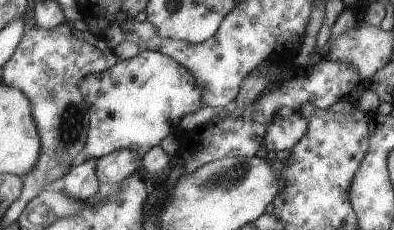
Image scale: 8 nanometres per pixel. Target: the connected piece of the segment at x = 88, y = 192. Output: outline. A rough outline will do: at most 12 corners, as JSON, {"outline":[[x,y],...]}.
{"outline":[[96,159],[78,162],[62,190],[86,202],[103,188]]}

